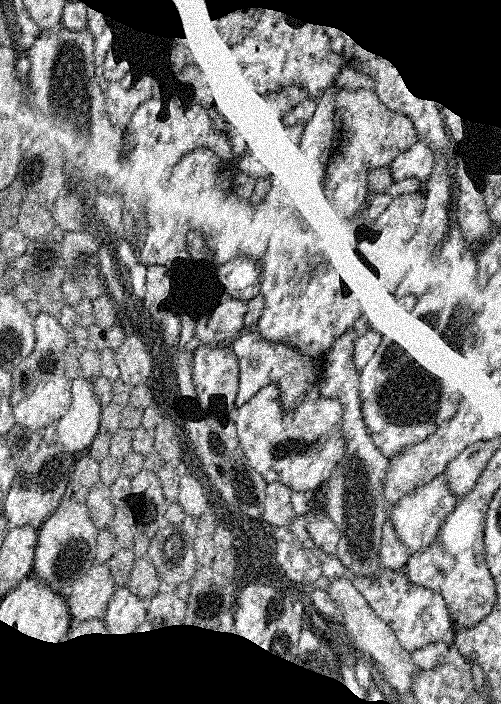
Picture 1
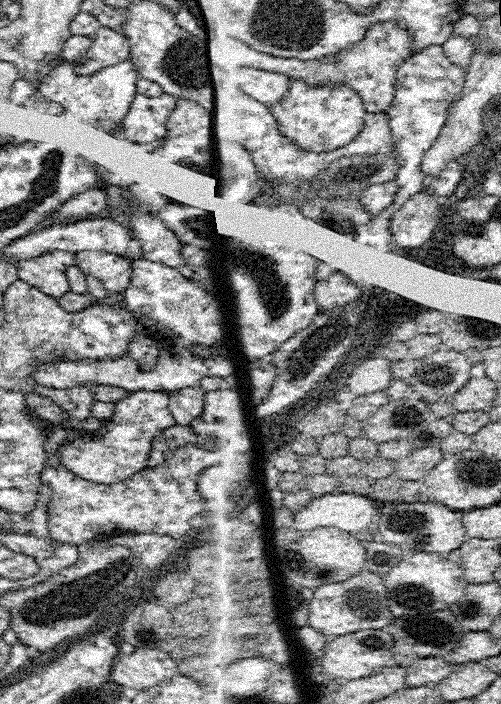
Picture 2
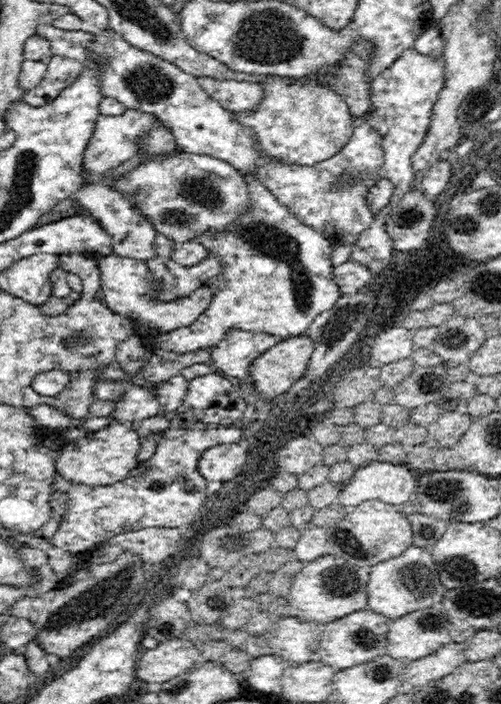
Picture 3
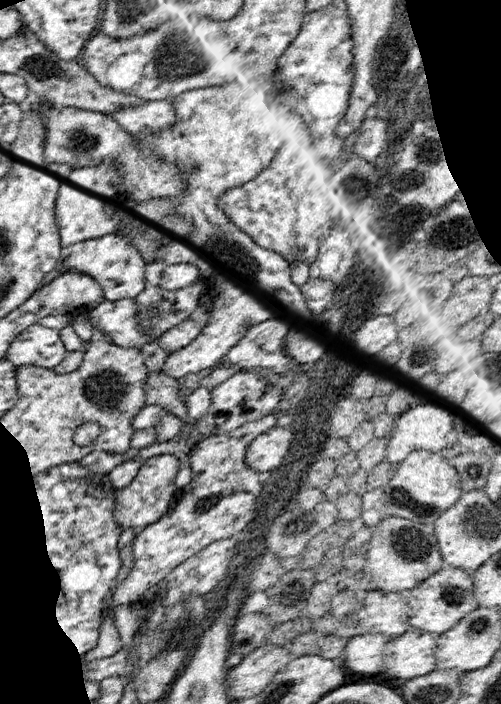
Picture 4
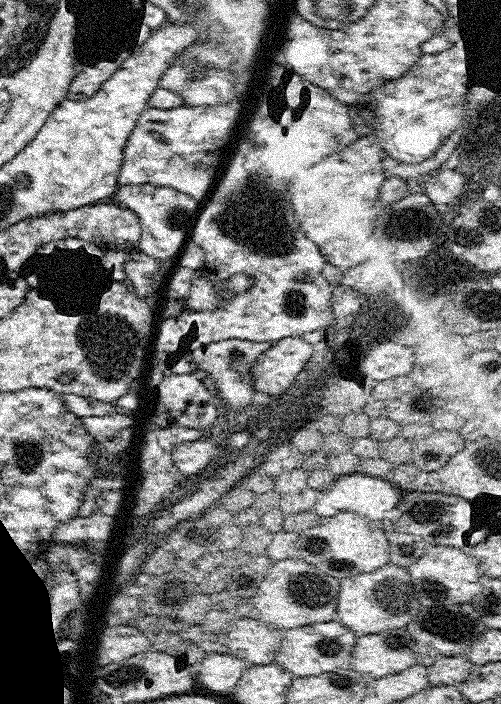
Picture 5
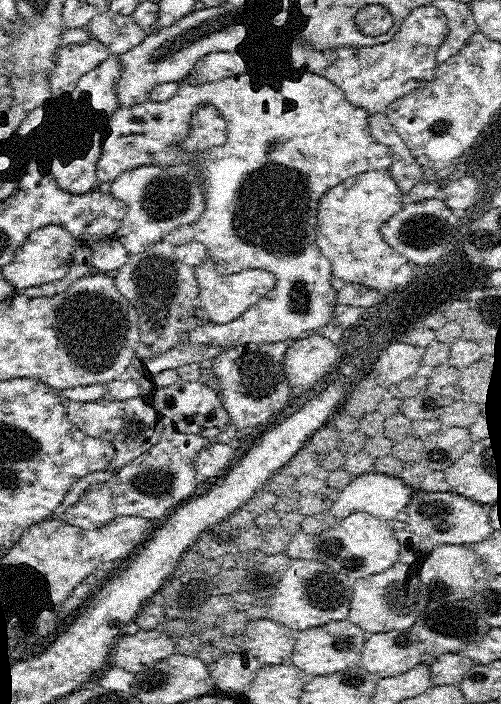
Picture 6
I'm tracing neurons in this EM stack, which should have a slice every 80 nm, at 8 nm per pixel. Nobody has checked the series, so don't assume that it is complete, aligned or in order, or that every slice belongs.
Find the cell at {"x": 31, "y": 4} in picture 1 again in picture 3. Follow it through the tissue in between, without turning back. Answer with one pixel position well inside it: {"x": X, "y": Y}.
{"x": 11, "y": 676}

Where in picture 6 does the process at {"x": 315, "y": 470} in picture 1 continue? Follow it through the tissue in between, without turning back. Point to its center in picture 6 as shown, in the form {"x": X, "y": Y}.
{"x": 291, "y": 136}

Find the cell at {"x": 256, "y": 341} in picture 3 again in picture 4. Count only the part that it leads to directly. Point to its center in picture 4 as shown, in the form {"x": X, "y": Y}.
{"x": 262, "y": 346}

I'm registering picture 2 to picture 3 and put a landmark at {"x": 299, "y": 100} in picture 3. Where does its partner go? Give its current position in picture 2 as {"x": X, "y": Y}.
{"x": 316, "y": 88}

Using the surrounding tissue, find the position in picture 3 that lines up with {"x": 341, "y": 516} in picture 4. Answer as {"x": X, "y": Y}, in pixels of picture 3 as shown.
{"x": 278, "y": 544}

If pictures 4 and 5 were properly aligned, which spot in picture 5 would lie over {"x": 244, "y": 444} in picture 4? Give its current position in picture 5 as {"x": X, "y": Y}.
{"x": 174, "y": 440}

